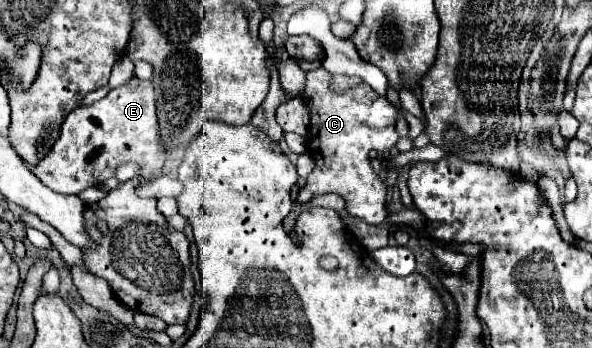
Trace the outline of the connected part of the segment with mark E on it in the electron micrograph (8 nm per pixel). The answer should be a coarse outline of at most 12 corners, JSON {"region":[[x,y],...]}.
{"region":[[152,81],[76,107],[34,167],[66,195],[168,153]]}

